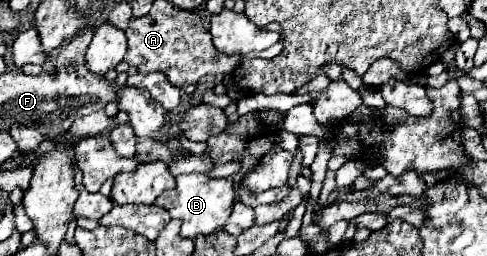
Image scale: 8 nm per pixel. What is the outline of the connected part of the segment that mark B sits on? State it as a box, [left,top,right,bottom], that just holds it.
[155,174,235,240]

